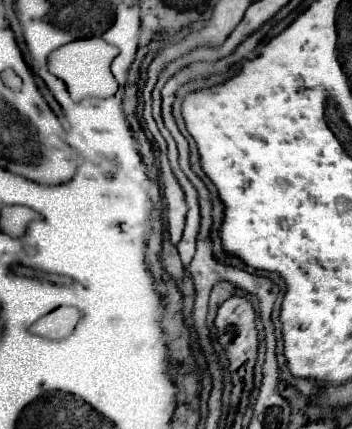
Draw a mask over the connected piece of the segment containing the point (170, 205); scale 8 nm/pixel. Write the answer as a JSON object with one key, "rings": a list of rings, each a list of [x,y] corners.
{"rings":[[[148,99],[148,105],[144,105],[144,121],[150,129],[150,133],[154,135],[158,147],[160,147],[160,167],[162,167],[162,181],[164,181],[164,199],[166,199],[166,209],[168,209],[168,233],[170,233],[170,241],[176,245],[182,237],[184,231],[184,223],[186,223],[186,199],[184,199],[184,191],[176,179],[176,175],[170,169],[168,163],[168,155],[166,155],[166,141],[160,135],[156,121],[152,117],[152,99]]]}

